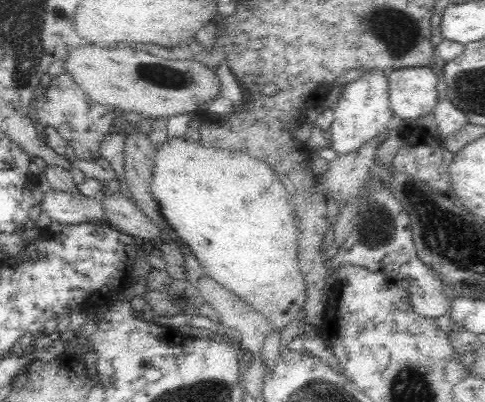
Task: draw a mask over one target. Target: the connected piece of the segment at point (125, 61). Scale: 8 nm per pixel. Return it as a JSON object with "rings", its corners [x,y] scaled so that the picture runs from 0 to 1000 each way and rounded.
{"rings":[[[200,109],[151,119],[138,144],[130,144],[130,179],[146,184],[146,197],[190,254],[311,299],[404,281],[419,254],[435,251],[454,229],[445,182],[423,162],[398,149],[320,144],[303,129],[278,129],[274,119]]]}

